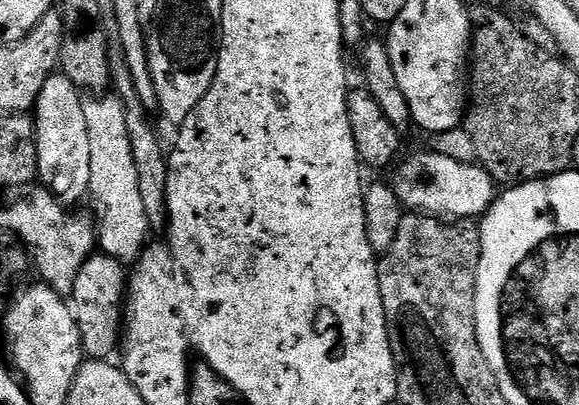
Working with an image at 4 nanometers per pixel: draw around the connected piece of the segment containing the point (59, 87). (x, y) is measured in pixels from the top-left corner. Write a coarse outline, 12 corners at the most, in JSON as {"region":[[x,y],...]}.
{"region":[[62,73],[38,93],[39,182],[61,203],[88,195],[80,88]]}

